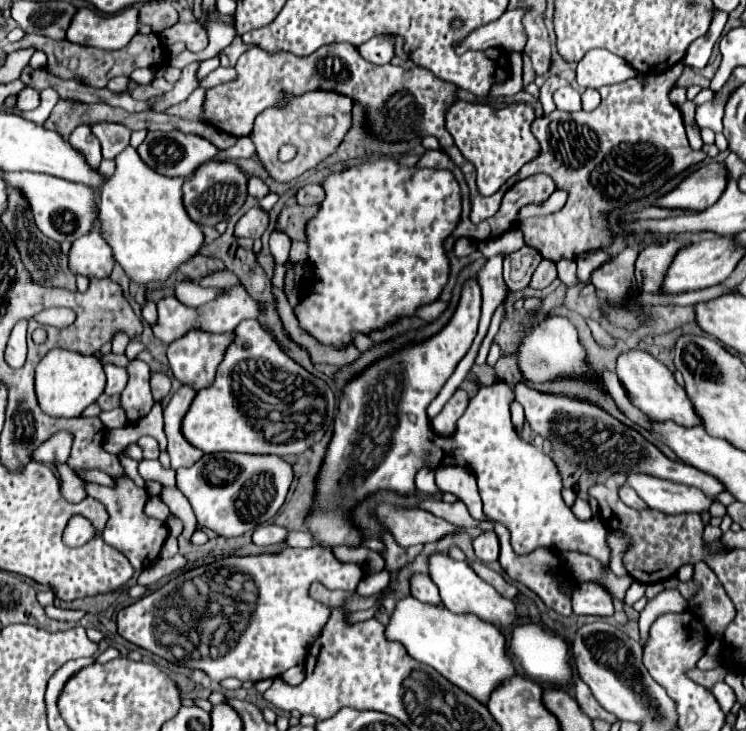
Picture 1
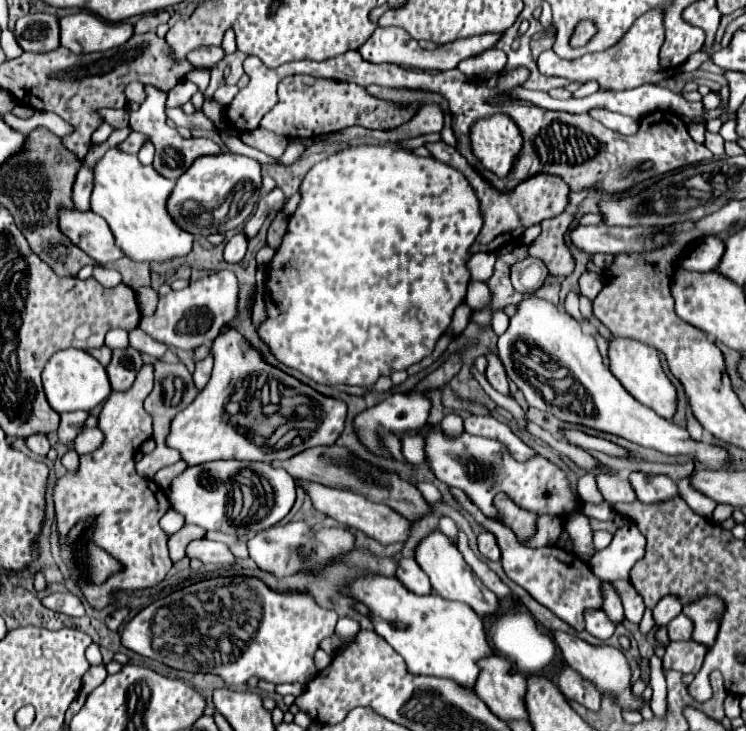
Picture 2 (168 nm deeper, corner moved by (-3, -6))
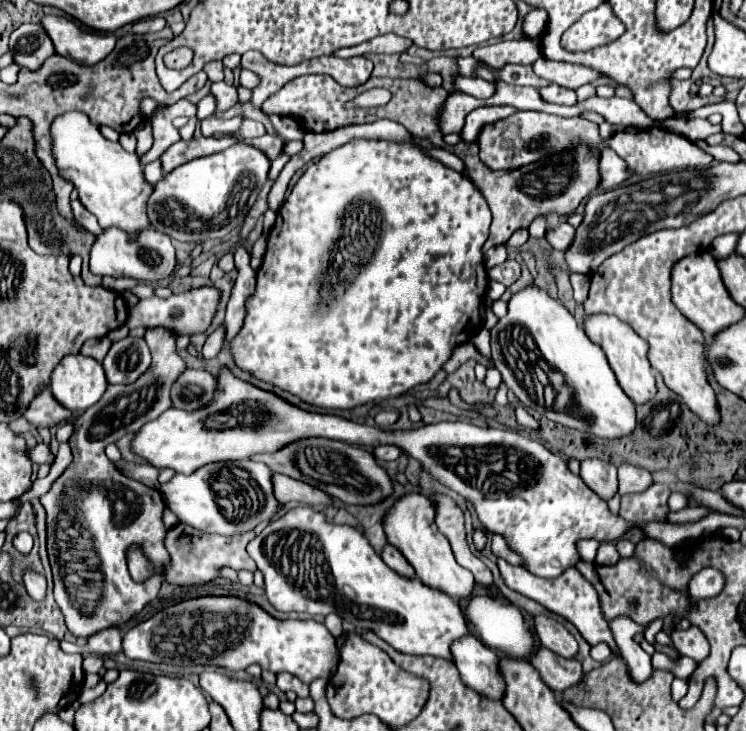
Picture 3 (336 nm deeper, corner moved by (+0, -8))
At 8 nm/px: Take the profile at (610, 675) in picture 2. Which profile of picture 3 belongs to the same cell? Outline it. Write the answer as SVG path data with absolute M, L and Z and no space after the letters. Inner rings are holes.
M537 616L535 634L545 648L563 658L573 658L577 654L577 640L573 638L573 634L569 634L569 630L563 624L559 624L553 618Z

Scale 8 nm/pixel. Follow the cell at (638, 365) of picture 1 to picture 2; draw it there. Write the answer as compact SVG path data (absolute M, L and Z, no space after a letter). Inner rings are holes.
M614 336L608 342L608 360L610 360L610 370L612 374L622 382L622 386L644 406L652 408L658 416L670 420L676 412L676 390L670 384L670 380L666 378L662 366L660 366L660 358L656 348L632 340L632 338L624 338L624 336Z

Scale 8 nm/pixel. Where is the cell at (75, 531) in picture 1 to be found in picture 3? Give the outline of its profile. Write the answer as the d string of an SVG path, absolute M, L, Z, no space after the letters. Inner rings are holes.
M163 328L147 330L145 342L147 342L151 356L153 356L149 370L133 384L109 386L107 392L103 394L103 398L95 406L87 408L75 420L75 432L69 440L71 450L73 450L73 462L53 482L51 490L41 498L41 504L47 510L47 550L49 550L49 560L51 560L51 568L53 568L53 580L55 580L55 600L65 614L65 622L67 622L69 632L75 636L91 636L103 628L123 624L133 614L137 614L147 602L157 598L161 582L163 582L163 570L165 570L163 562L155 562L155 574L149 580L135 582L127 570L129 546L137 544L143 550L143 554L147 556L147 560L169 560L169 552L167 552L165 542L163 542L167 528L163 524L165 502L163 502L161 492L137 482L135 478L125 476L105 456L107 444L117 442L129 430L141 430L143 424L155 420L161 412L171 408L171 400L169 400L171 382L177 378L177 372L185 370L185 362L175 354L173 332L165 332ZM91 550L97 554L99 562L85 562L85 554Z

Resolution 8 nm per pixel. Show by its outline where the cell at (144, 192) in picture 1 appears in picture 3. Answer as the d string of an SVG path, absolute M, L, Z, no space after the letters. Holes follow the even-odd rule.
M67 112L57 116L51 126L51 136L53 156L61 176L73 182L73 186L79 190L81 204L97 216L103 228L115 226L131 240L137 240L139 232L151 228L147 218L147 200L153 192L153 186L145 180L137 154L127 152L119 142L105 140L99 128L91 124L83 112Z

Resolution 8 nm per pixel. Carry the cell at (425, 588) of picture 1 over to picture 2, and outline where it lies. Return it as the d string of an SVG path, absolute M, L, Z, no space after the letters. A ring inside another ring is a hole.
M402 558L398 560L396 566L396 578L414 594L430 594L432 586L428 582L428 576L422 572L420 566L412 558Z

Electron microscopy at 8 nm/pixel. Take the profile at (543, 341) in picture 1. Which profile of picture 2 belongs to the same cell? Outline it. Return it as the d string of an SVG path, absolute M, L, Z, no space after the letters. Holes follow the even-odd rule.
M530 296L524 298L522 302L516 304L516 314L510 318L510 326L508 330L498 338L498 356L506 368L508 378L518 386L518 390L522 390L522 376L518 374L514 362L512 362L512 348L514 342L524 340L524 342L532 342L534 346L542 348L546 354L550 354L554 360L558 360L562 366L568 368L570 376L576 378L586 394L592 398L594 402L594 412L590 416L578 416L576 412L570 410L562 410L556 406L550 406L544 402L544 398L526 398L530 406L544 410L544 412L552 412L556 418L560 418L562 422L570 422L570 424L582 424L586 428L594 428L600 432L608 432L608 434L616 434L622 436L630 442L636 442L640 446L646 448L654 448L658 452L664 454L686 454L686 456L694 456L702 462L704 468L708 470L724 470L728 464L728 452L720 446L714 444L704 444L704 442L694 442L688 436L686 428L680 428L664 418L660 418L654 410L648 410L646 406L642 406L640 402L636 402L620 384L620 380L610 372L608 366L604 366L602 354L598 352L596 340L594 336L582 332L582 324L578 320L574 320L568 312L562 312L560 308L556 308L552 302Z

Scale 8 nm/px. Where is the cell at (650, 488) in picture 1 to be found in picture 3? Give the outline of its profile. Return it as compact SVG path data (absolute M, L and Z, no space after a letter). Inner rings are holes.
M623 464L619 466L619 494L639 494L653 484L653 476L645 468Z

